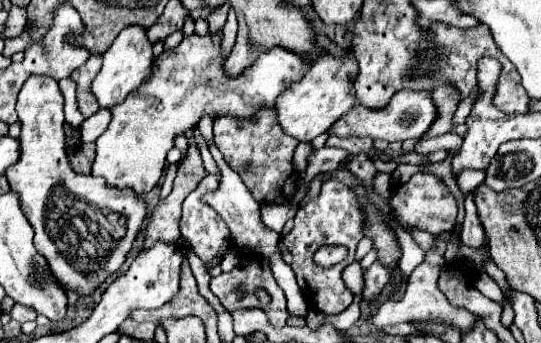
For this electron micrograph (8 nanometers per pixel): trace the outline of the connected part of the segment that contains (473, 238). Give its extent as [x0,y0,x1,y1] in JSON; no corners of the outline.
[461,192,485,248]

